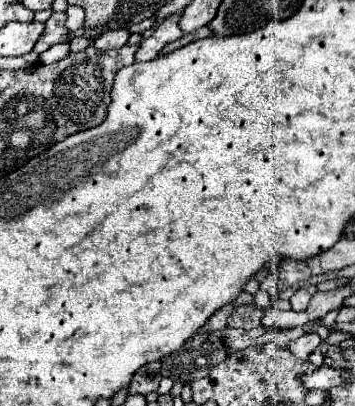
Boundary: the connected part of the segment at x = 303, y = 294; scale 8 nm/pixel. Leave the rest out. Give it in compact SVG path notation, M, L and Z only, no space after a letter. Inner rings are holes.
M298 289L298 291L292 295L292 299L290 299L290 303L292 303L292 309L296 309L296 311L302 311L302 309L306 309L306 307L308 307L308 301L310 301L310 297L312 297L312 293L310 293L308 289Z

